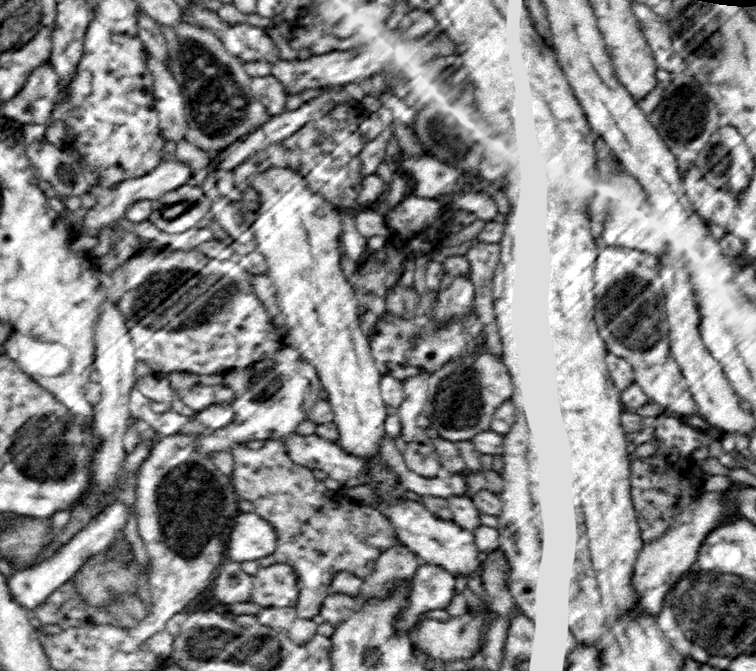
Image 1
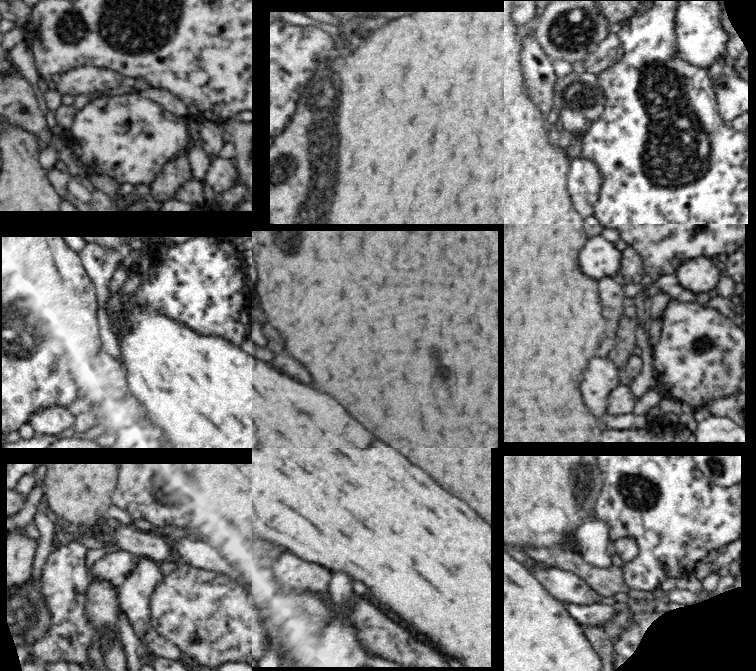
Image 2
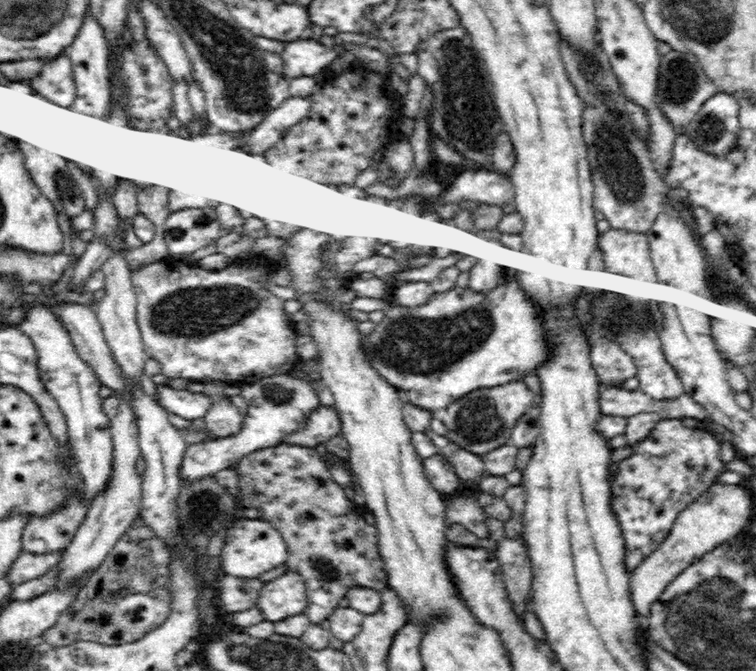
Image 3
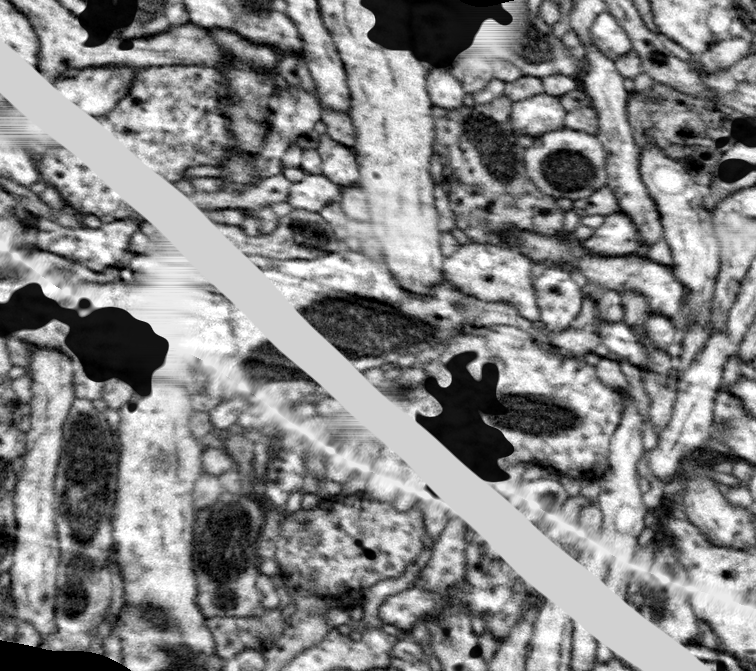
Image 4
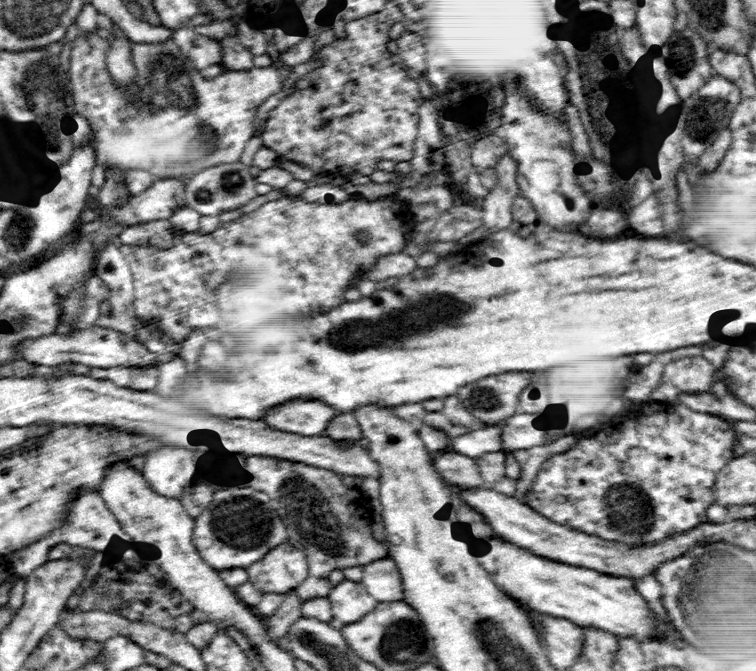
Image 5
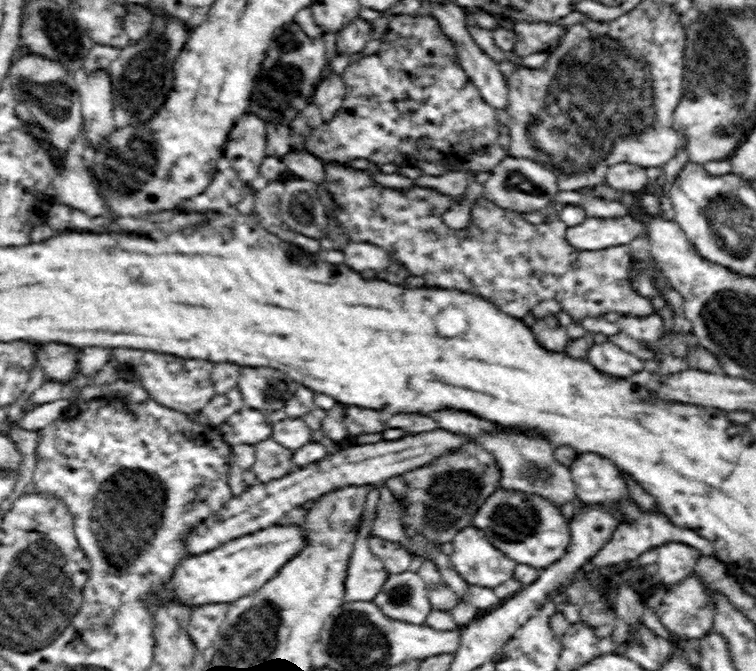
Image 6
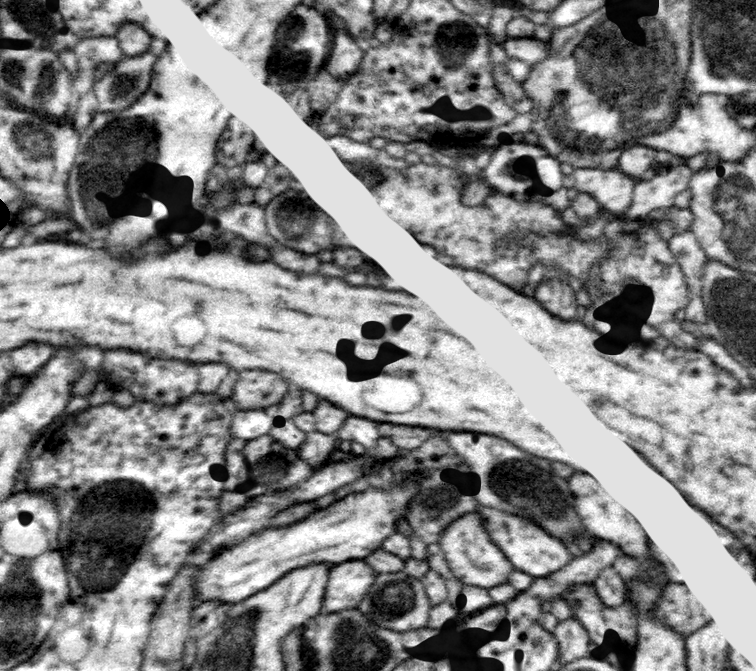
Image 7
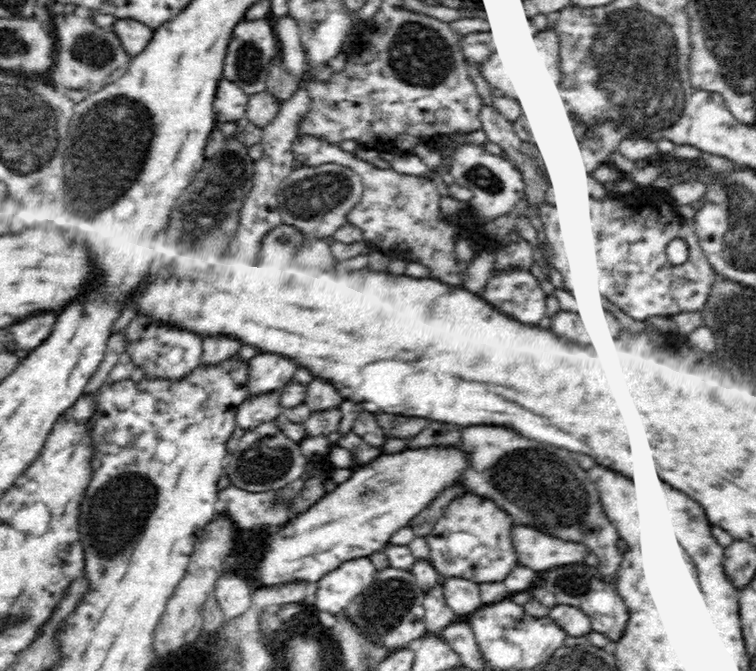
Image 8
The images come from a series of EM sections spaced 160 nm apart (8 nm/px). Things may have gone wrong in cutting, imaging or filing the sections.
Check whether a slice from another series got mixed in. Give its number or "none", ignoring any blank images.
2

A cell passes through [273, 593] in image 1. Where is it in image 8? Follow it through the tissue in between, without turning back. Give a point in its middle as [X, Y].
[471, 541]

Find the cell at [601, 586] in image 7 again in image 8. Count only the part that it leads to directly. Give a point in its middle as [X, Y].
[539, 485]

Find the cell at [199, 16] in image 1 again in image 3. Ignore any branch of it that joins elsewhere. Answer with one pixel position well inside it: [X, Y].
[283, 23]

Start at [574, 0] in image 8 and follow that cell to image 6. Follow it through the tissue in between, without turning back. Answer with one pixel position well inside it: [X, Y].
[530, 37]

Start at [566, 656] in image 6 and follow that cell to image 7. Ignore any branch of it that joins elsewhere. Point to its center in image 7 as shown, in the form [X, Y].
[573, 640]

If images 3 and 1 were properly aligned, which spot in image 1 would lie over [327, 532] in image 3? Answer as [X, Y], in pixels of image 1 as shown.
[312, 515]

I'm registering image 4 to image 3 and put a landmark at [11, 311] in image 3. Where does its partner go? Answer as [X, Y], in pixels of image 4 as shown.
[732, 457]

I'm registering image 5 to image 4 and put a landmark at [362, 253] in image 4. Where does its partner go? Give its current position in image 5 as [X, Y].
[426, 401]

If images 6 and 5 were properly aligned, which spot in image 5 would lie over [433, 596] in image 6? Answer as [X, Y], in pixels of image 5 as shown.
[322, 596]

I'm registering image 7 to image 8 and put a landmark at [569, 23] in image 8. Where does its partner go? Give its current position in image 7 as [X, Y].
[569, 22]

